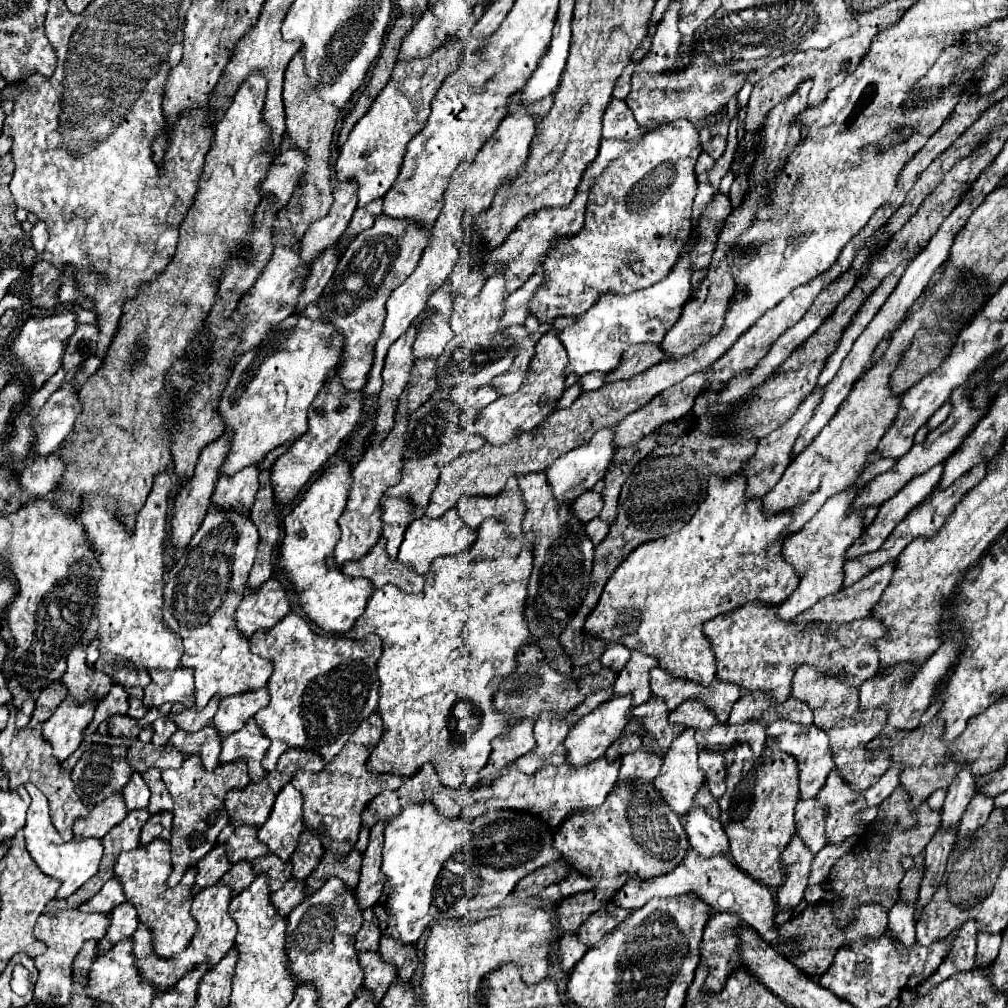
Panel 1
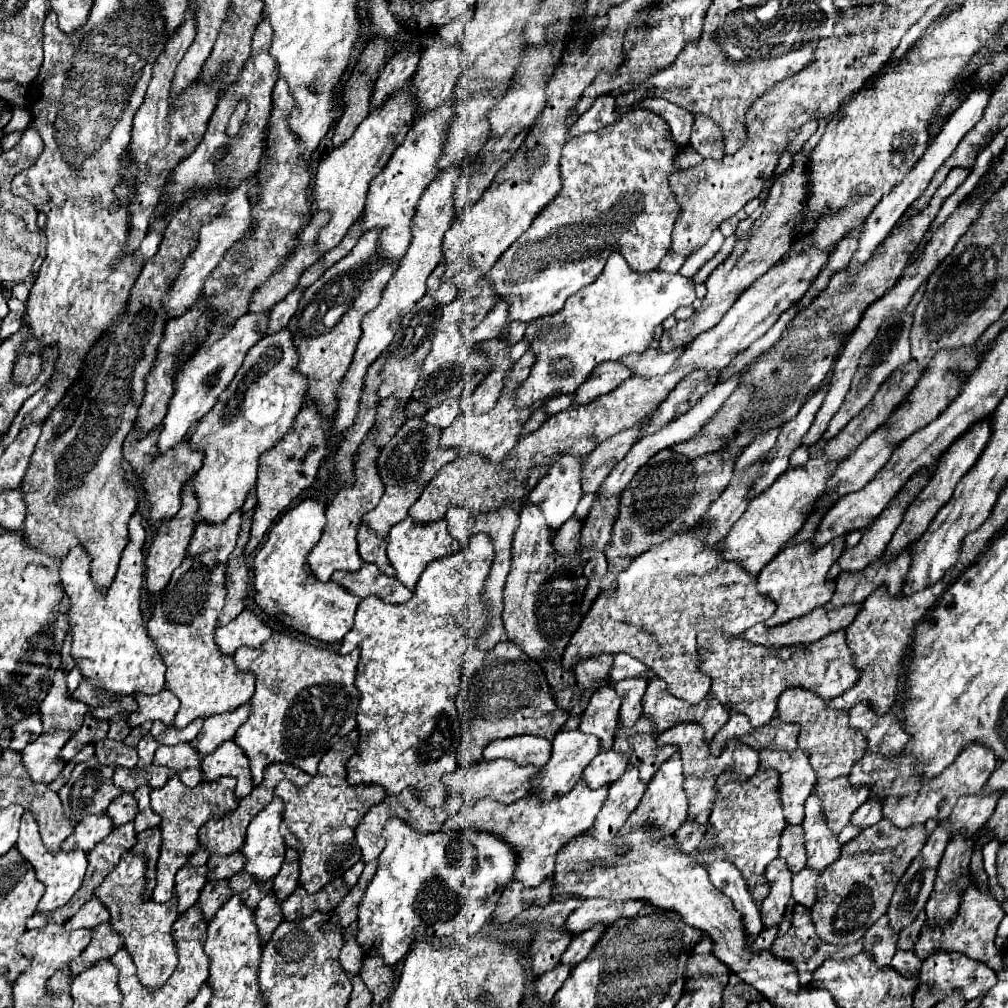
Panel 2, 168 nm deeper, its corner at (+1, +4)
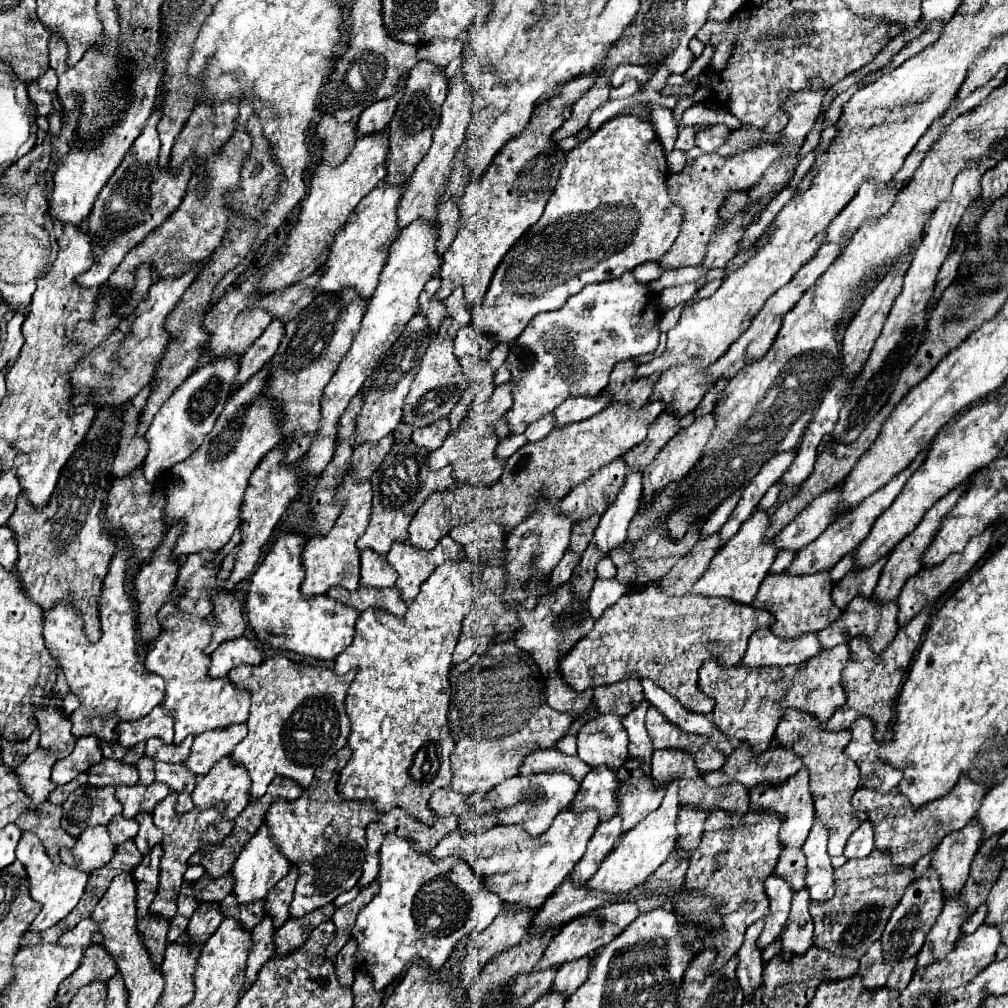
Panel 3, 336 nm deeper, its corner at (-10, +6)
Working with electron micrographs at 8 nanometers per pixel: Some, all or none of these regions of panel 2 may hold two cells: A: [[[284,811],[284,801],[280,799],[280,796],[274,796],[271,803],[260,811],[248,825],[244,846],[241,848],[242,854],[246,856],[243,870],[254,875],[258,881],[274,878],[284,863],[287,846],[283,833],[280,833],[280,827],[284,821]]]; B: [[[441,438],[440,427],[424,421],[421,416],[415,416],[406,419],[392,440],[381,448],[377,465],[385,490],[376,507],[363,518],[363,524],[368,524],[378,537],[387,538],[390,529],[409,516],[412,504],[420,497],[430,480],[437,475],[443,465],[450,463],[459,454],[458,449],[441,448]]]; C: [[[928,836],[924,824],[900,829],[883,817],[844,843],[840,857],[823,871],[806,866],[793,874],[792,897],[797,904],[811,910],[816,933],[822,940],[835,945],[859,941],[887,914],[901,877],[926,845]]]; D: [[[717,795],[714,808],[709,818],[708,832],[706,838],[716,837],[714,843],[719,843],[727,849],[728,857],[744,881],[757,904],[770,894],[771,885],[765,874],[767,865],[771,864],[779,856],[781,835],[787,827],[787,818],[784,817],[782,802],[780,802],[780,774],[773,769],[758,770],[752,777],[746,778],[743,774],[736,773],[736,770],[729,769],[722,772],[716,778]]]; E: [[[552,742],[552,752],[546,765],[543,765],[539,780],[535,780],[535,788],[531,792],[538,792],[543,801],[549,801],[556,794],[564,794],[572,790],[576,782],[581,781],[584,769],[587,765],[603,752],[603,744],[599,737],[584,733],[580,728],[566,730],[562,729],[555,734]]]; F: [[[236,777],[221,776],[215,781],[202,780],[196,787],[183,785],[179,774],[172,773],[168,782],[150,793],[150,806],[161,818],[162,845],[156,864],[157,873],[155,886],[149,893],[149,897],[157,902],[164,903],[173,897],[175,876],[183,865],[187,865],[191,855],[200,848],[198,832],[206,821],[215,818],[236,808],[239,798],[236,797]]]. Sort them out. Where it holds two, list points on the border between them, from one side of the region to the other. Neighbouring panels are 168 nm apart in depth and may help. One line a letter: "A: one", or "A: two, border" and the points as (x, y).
A: one
B: one
C: two, border (821, 872), (816, 882), (816, 899), (811, 909)
D: one
E: one
F: one

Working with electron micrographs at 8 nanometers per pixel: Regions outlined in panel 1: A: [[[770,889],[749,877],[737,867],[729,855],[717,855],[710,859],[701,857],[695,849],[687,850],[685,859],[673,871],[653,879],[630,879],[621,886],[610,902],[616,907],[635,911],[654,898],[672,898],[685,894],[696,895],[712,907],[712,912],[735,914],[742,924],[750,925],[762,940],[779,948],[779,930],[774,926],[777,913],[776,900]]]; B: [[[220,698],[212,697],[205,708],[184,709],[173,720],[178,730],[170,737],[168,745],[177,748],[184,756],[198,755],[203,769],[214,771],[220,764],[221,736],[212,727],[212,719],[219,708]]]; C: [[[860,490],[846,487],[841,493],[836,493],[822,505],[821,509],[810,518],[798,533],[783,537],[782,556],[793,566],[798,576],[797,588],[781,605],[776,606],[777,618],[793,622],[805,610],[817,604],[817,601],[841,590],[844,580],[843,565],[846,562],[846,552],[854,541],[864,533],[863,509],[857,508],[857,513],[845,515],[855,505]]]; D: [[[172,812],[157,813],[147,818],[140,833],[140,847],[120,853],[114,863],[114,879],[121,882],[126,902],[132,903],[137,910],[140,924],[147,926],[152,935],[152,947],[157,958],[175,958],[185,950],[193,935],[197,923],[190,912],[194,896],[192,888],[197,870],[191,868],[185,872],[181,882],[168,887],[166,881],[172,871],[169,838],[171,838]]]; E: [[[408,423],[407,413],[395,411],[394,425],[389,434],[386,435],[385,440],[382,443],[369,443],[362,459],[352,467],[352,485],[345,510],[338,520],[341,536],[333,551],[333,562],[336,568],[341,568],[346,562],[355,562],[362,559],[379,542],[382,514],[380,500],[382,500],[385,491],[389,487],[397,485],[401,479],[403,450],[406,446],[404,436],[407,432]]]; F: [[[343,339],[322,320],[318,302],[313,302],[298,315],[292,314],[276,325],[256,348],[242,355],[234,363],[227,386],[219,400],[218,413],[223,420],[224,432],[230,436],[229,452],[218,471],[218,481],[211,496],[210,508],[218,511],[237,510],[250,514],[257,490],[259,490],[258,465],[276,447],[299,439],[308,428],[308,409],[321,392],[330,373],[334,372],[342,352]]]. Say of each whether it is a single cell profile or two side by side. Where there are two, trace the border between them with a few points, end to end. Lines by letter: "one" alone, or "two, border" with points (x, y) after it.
A: one
B: two, border (211, 726), (205, 725), (192, 732), (187, 732), (181, 728), (178, 729)
C: one
D: two, border (168, 842), (164, 839), (155, 839), (146, 845), (140, 846)
E: one
F: two, border (256, 466), (249, 465), (230, 476), (221, 475), (219, 477)

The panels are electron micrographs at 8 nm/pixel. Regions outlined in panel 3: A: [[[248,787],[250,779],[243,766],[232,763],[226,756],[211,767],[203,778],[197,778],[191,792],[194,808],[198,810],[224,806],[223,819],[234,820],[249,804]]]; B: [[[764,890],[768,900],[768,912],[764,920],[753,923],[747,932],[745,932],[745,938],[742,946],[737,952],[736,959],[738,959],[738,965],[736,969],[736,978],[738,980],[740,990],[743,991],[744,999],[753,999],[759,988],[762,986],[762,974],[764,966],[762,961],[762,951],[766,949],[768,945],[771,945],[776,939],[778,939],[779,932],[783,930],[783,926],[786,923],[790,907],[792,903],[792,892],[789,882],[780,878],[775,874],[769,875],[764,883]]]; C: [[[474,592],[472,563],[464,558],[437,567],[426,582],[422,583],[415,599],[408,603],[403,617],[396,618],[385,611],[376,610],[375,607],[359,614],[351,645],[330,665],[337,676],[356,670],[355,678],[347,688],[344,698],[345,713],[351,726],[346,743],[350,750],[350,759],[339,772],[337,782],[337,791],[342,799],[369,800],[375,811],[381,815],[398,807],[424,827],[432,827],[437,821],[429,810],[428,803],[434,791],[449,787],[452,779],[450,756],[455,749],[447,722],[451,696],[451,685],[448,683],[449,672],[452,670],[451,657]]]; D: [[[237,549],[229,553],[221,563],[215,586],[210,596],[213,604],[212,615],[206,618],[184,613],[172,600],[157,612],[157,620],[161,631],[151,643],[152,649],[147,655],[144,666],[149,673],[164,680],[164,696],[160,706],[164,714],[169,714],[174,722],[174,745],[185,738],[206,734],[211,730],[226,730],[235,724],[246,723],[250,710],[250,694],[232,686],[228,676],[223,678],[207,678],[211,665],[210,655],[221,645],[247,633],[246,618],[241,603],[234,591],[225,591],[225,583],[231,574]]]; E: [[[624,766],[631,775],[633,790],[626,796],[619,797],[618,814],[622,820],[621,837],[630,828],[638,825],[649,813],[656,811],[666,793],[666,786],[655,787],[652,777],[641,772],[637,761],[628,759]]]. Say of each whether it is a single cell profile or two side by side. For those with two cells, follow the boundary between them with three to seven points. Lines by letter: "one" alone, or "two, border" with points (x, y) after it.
A: one
B: two, border (764, 920), (762, 929), (755, 942), (755, 945), (760, 950)
C: one
D: two, border (212, 615), (214, 624), (210, 640), (203, 649), (209, 656)
E: one

